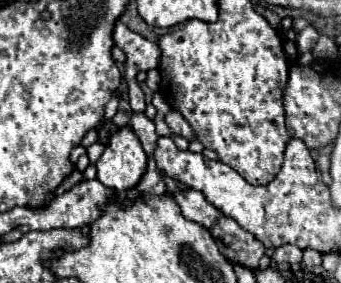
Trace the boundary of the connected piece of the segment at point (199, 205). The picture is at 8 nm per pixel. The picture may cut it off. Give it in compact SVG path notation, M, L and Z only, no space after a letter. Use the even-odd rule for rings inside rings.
M177 189L171 193L171 197L177 201L177 205L183 211L183 217L195 223L201 223L203 227L213 227L217 223L217 219L221 217L221 211L217 207L213 207L203 193L199 193L197 189Z

